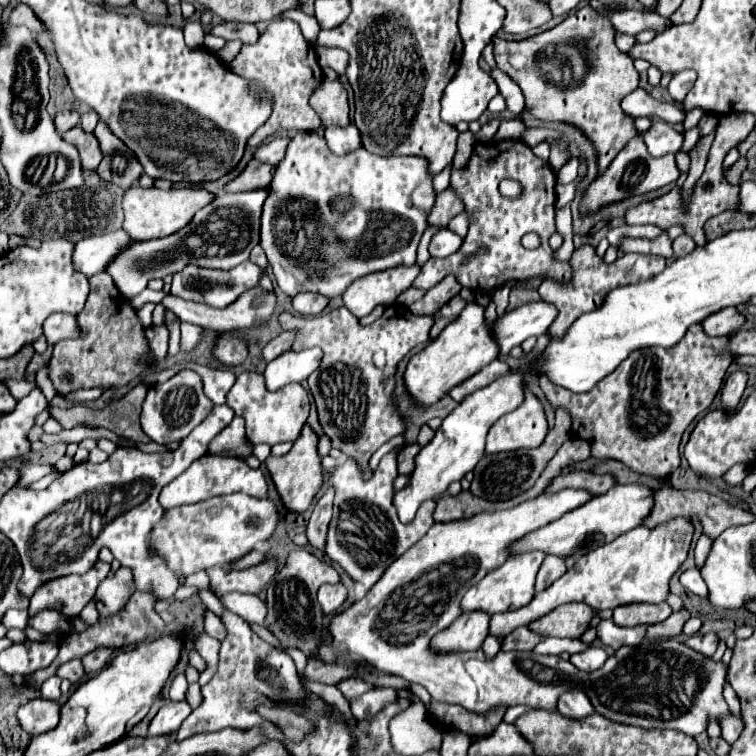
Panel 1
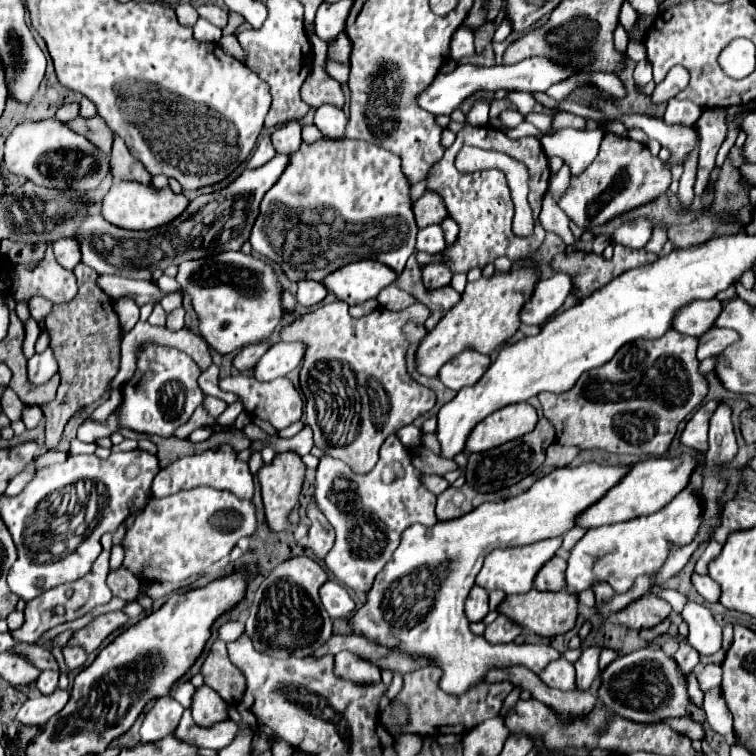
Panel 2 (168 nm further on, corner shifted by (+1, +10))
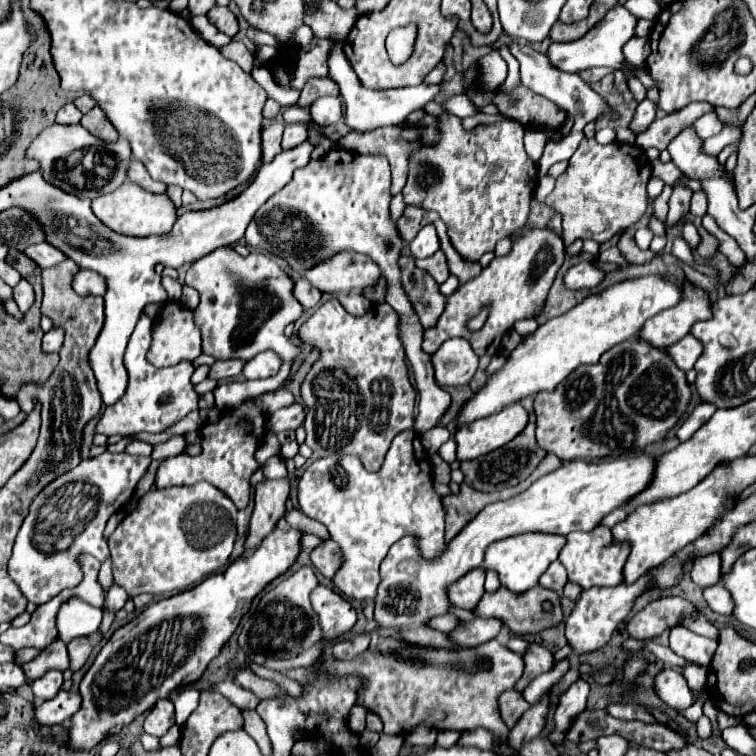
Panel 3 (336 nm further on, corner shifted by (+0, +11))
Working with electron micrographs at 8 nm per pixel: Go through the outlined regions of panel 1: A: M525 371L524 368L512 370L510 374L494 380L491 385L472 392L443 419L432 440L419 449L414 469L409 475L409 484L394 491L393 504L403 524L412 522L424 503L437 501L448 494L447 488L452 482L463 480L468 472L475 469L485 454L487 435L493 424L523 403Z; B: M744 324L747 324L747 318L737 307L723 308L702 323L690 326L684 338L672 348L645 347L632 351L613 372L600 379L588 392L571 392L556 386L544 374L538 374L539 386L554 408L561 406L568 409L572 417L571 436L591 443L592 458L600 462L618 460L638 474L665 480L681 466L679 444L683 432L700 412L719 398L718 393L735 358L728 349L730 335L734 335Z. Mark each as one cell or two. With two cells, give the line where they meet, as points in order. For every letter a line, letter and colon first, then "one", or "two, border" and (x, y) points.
A: one
B: two, border (702, 323), (702, 329), (709, 335), (729, 336)

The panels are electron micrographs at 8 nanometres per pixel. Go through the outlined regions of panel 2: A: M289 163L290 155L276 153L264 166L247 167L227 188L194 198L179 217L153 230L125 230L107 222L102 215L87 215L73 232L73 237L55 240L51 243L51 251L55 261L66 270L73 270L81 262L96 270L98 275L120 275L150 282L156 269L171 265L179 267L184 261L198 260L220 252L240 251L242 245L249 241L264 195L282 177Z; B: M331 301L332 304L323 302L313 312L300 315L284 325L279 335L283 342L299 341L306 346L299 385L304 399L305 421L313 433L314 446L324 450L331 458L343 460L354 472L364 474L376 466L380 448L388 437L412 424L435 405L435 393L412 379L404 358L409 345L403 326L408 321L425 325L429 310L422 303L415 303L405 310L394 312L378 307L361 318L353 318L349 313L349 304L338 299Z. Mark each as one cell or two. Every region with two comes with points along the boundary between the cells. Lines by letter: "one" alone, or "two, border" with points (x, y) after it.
A: two, border (73, 236), (78, 244), (80, 261)
B: one

